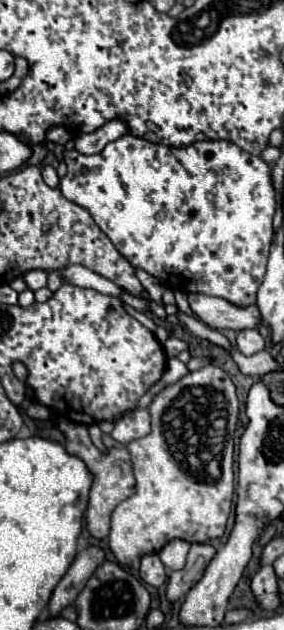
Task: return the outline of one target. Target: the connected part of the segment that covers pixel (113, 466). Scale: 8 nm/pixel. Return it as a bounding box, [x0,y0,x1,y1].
[59,421,135,539]

